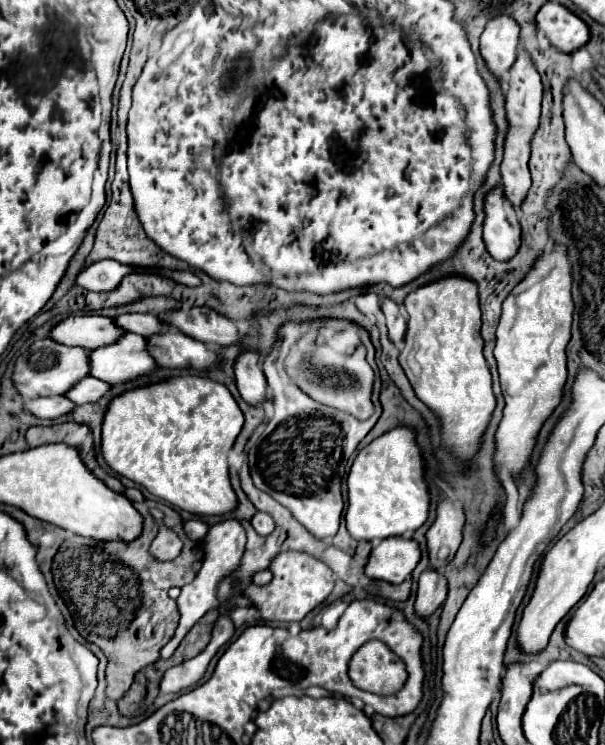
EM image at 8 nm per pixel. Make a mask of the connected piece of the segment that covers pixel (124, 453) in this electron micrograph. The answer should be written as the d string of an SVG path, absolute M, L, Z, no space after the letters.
M179 376L161 384L129 390L109 404L103 420L103 458L113 472L145 486L153 496L199 516L221 516L237 508L237 496L229 480L227 454L241 428L243 412L231 392L203 376Z

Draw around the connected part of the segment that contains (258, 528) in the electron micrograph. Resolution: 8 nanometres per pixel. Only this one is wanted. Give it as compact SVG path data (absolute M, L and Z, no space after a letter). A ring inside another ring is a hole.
M257 512L255 516L253 516L253 520L251 520L251 524L253 524L253 528L255 528L255 532L261 536L267 536L267 534L271 534L273 530L275 530L275 522L273 522L273 518L267 514L267 512Z

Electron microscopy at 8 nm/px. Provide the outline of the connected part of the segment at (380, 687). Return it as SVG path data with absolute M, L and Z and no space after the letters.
M371 640L351 658L349 676L361 690L391 696L407 682L407 668L381 640Z

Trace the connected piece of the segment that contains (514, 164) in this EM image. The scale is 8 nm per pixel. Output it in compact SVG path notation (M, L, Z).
M519 48L517 52L517 60L509 70L509 90L507 90L507 100L505 100L505 108L507 108L507 120L509 120L509 132L507 132L507 140L505 140L505 156L501 162L501 176L503 176L503 196L507 200L511 200L511 204L515 208L521 208L523 200L527 198L529 186L531 186L531 178L529 178L529 142L533 138L533 132L539 124L539 112L541 112L541 76L535 68L535 62L527 56L525 48Z

